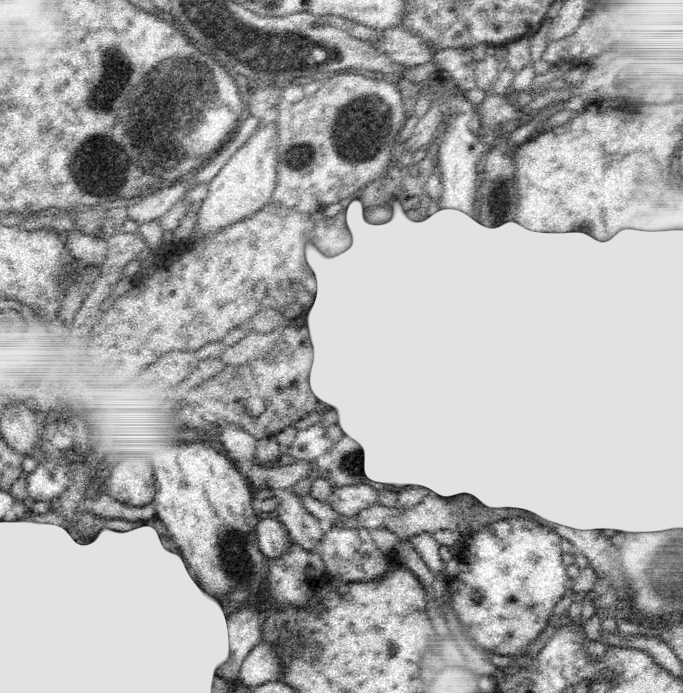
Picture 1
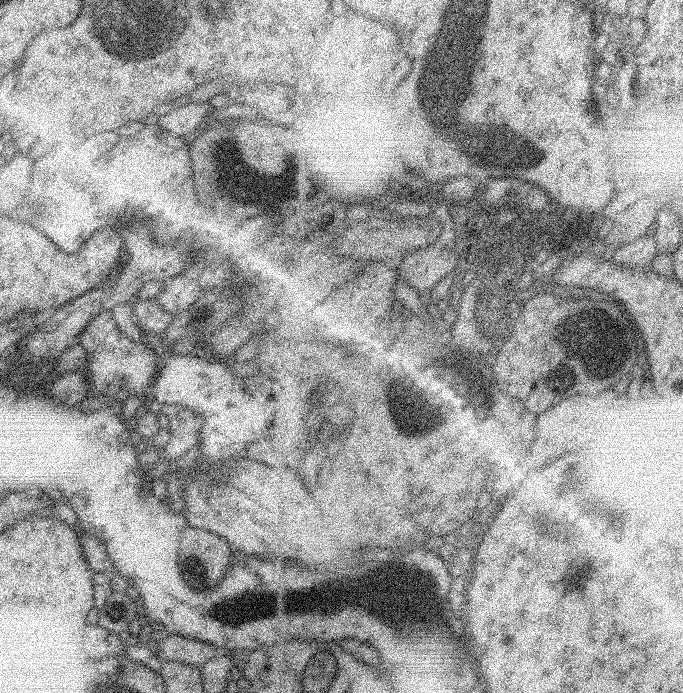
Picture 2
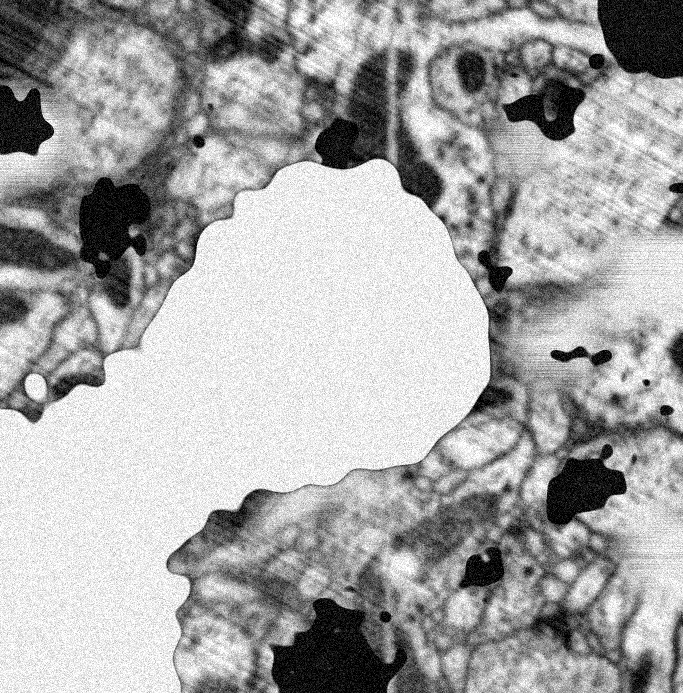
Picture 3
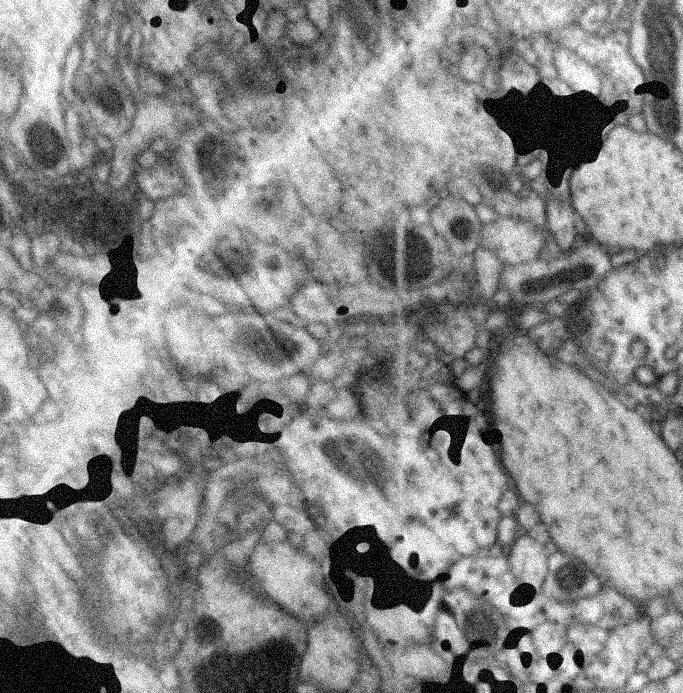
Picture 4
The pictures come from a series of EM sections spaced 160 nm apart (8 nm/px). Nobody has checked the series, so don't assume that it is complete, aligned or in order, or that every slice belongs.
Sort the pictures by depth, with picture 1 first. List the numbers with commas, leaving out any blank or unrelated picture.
1, 2, 3, 4

